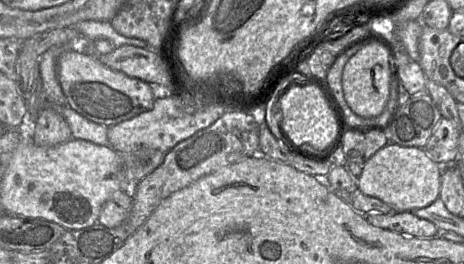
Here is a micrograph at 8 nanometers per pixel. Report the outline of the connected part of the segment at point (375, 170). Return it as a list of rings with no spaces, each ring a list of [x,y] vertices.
[[[388,143],[364,164],[357,189],[385,202],[393,212],[414,211],[439,198],[443,168],[430,158],[424,148]]]

